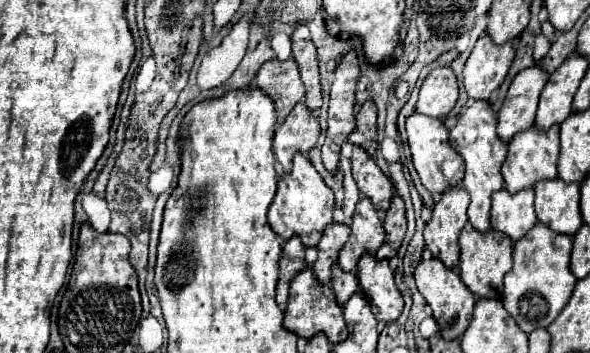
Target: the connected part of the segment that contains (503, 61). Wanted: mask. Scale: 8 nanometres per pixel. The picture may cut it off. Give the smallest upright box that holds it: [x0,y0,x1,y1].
[464,35,514,101]

